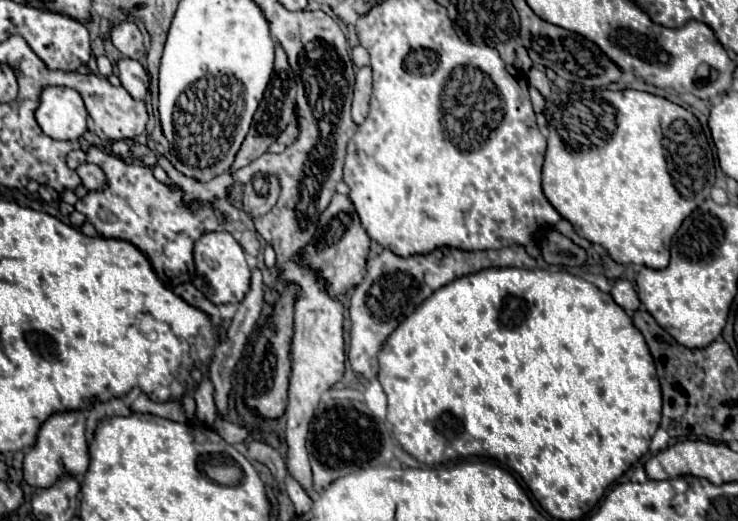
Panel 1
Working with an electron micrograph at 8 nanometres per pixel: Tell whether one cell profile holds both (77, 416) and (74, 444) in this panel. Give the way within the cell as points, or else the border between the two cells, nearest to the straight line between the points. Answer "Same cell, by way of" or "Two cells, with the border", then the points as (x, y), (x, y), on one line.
Same cell, by way of (79, 436)

